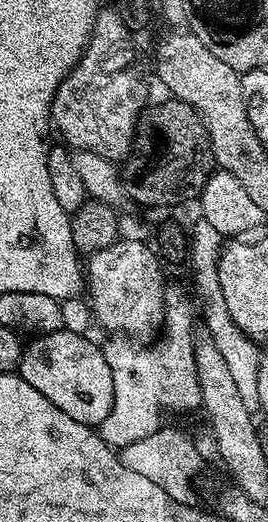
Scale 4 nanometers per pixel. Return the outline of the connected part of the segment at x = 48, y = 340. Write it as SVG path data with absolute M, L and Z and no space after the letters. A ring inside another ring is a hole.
M59 331L45 335L34 335L24 345L19 365L19 375L24 378L43 398L47 398L63 414L75 418L75 422L83 422L90 426L101 426L97 424L106 423L111 414L113 405L113 379L111 378L111 366L107 366L107 358L100 343L89 340L88 335Z

